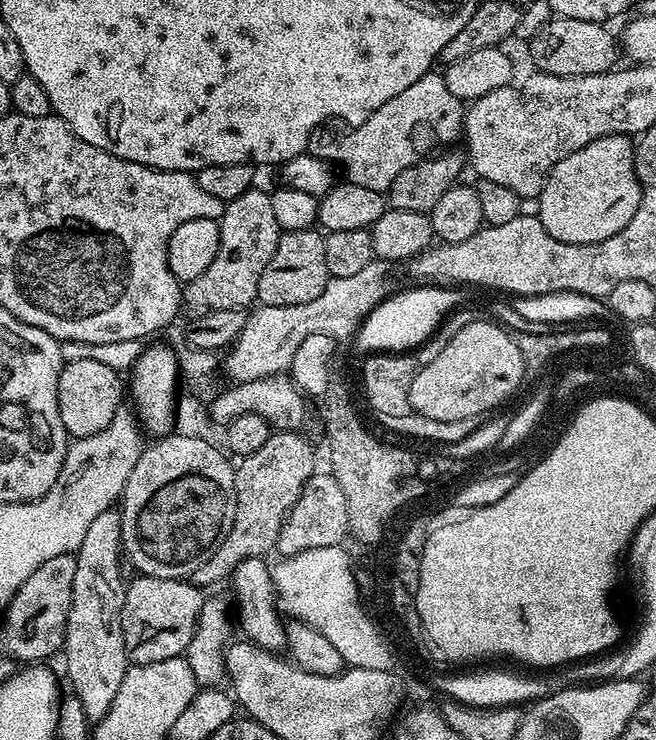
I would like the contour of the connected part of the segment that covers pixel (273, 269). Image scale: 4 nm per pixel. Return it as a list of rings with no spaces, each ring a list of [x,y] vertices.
[[[315,227],[281,232],[278,246],[274,246],[274,254],[266,262],[262,278],[258,278],[256,300],[263,306],[302,306],[302,302],[314,302],[326,290],[328,279],[324,236]]]

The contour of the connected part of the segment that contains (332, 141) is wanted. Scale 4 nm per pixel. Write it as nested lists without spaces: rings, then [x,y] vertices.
[[[433,70],[418,78],[414,86],[402,90],[402,94],[390,98],[386,106],[378,106],[366,122],[355,125],[345,136],[320,136],[319,131],[311,132],[306,152],[339,169],[347,183],[387,193],[390,182],[394,182],[402,170],[461,139],[462,125],[456,121],[456,107],[461,103],[450,94],[443,75]]]

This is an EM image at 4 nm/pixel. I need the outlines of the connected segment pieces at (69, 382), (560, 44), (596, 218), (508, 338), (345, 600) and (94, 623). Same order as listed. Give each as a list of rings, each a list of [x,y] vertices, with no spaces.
[[[83,359],[65,364],[58,378],[58,414],[62,414],[62,426],[69,437],[81,440],[106,430],[114,422],[114,414],[126,400],[126,384],[120,381],[121,373],[105,363]]]
[[[556,16],[532,40],[527,41],[526,48],[532,55],[532,68],[537,72],[555,76],[585,76],[613,71],[617,63],[618,40],[607,32],[607,27],[598,22],[582,22],[578,18]]]
[[[603,136],[562,158],[548,171],[538,197],[538,215],[550,238],[558,242],[597,244],[624,229],[634,218],[639,201],[633,141],[627,136]]]
[[[481,318],[462,326],[462,330],[446,342],[442,354],[418,370],[418,378],[414,378],[410,386],[413,413],[443,422],[474,418],[491,413],[491,408],[498,407],[523,382],[526,369],[515,335],[488,320]]]
[[[336,544],[286,556],[279,562],[280,565],[272,568],[272,577],[283,611],[289,617],[306,622],[311,628],[326,634],[334,650],[338,650],[338,654],[345,657],[351,667],[376,670],[382,645],[368,629],[368,620],[360,616],[359,606],[354,606],[354,593],[346,578],[346,562],[342,554],[337,554]]]
[[[111,508],[98,514],[82,538],[82,545],[75,555],[73,589],[71,590],[70,613],[66,622],[66,638],[62,657],[66,664],[66,674],[72,686],[71,691],[86,711],[89,723],[97,724],[113,705],[118,689],[130,667],[128,651],[125,649],[125,636],[122,634],[122,610],[125,606],[125,590],[122,578],[121,518],[117,509]]]

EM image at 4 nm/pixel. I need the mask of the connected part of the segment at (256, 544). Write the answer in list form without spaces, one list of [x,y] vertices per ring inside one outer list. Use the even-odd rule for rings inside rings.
[[[273,431],[259,450],[254,450],[254,454],[243,457],[235,465],[234,522],[226,538],[212,549],[212,557],[192,572],[191,583],[208,590],[211,584],[220,584],[223,580],[225,583],[246,558],[263,557],[268,554],[264,552],[271,553],[275,549],[288,511],[300,497],[304,483],[314,475],[315,468],[312,467],[316,464],[316,456],[312,453],[312,444],[300,435],[299,431]]]

